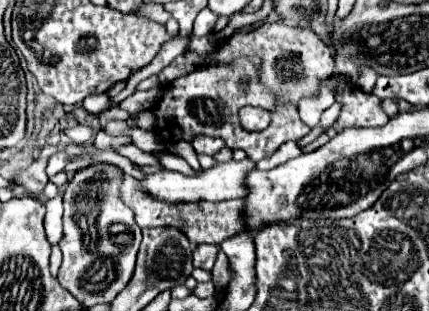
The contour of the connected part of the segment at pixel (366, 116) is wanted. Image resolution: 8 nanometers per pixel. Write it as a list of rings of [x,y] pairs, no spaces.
[[[338,86],[336,100],[342,104],[342,112],[334,124],[338,132],[352,126],[376,128],[390,120],[382,112],[380,100],[374,94],[366,94],[358,90],[358,86]]]

